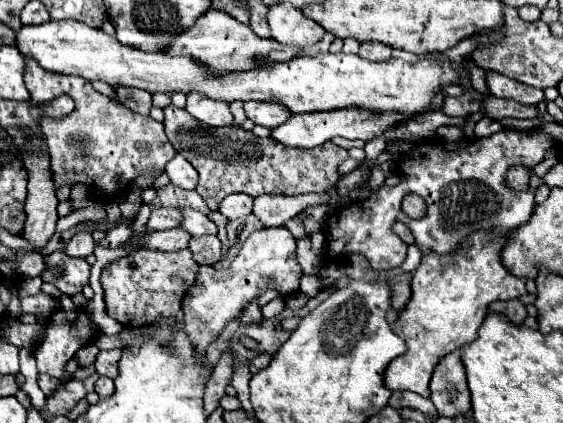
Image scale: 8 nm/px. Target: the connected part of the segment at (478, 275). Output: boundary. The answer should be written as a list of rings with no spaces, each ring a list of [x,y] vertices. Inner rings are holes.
[[[481,229],[471,233],[449,255],[439,255],[435,251],[423,255],[411,279],[411,301],[395,325],[395,333],[407,343],[407,353],[391,361],[385,371],[385,385],[391,391],[415,391],[429,397],[429,379],[437,361],[477,337],[489,303],[517,299],[527,293],[525,279],[503,269],[501,251],[507,241],[509,235],[495,235],[493,231]]]

